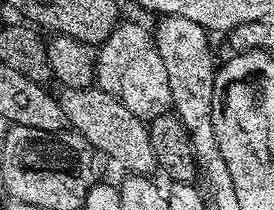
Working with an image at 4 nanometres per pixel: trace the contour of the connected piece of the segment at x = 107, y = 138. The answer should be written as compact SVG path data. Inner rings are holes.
M98 87L69 89L59 98L64 109L65 122L79 133L97 154L105 153L112 161L132 175L150 175L157 170L153 147L150 145L148 126L135 117L118 98L103 93Z

